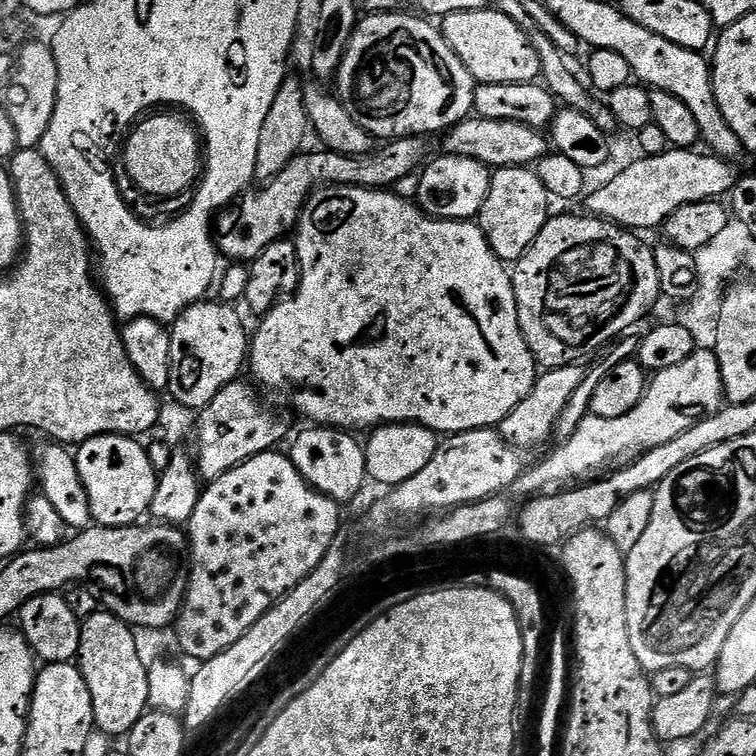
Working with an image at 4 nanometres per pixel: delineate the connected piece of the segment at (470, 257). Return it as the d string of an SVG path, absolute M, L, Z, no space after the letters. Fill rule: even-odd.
M338 184L317 187L309 196L300 214L294 239L300 263L300 284L295 292L281 299L279 304L273 304L269 312L259 317L260 325L250 336L250 368L252 364L251 379L257 385L265 384L281 392L308 422L345 430L371 430L382 424L421 424L437 434L469 432L479 428L496 428L507 418L510 410L514 410L514 406L530 394L536 384L538 365L518 322L512 273L505 261L499 260L490 250L490 242L486 242L479 223L425 216L419 204L396 196L390 190Z

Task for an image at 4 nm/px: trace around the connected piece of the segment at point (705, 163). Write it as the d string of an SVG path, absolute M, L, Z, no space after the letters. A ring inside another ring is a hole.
M672 148L657 156L644 156L628 164L617 176L612 176L601 188L589 191L587 211L609 220L621 228L641 230L659 229L677 210L687 204L724 198L732 191L738 179L736 164L707 151Z

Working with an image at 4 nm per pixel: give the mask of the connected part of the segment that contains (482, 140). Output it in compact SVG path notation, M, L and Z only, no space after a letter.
M469 118L461 124L443 133L443 151L449 156L474 158L478 162L487 164L489 169L497 168L523 168L535 165L549 155L550 144L545 133L539 128L531 128L522 122L509 120L481 120Z

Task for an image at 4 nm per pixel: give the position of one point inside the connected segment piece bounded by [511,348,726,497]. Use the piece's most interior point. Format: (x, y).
(675, 399)

